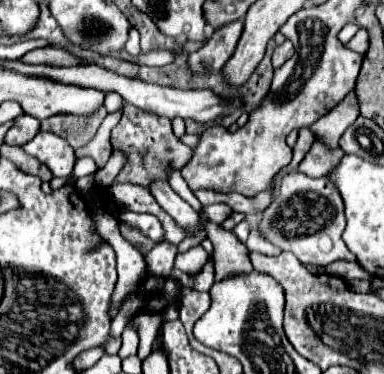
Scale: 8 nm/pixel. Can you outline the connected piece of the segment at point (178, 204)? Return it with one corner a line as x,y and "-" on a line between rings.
152,182
150,186
152,196
156,198
156,202
176,220
176,224
180,228
184,228
188,234
196,234
200,230
198,226
198,212
194,212
190,208
188,202
184,202
172,188
168,182

